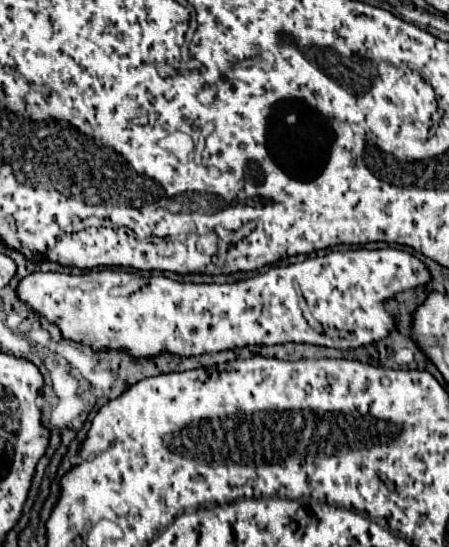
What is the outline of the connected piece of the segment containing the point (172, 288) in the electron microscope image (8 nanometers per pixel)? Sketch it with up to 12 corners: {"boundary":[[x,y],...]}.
{"boundary":[[329,252],[235,284],[33,272],[63,340],[133,358],[387,338],[409,252]]}

